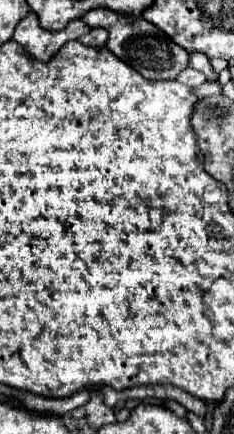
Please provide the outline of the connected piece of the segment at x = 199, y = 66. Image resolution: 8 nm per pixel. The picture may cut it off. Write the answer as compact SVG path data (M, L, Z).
M192 52L192 54L190 54L190 66L192 66L194 70L200 70L208 80L218 82L218 76L216 76L216 72L214 72L212 66L210 66L208 56L204 56L202 52Z

